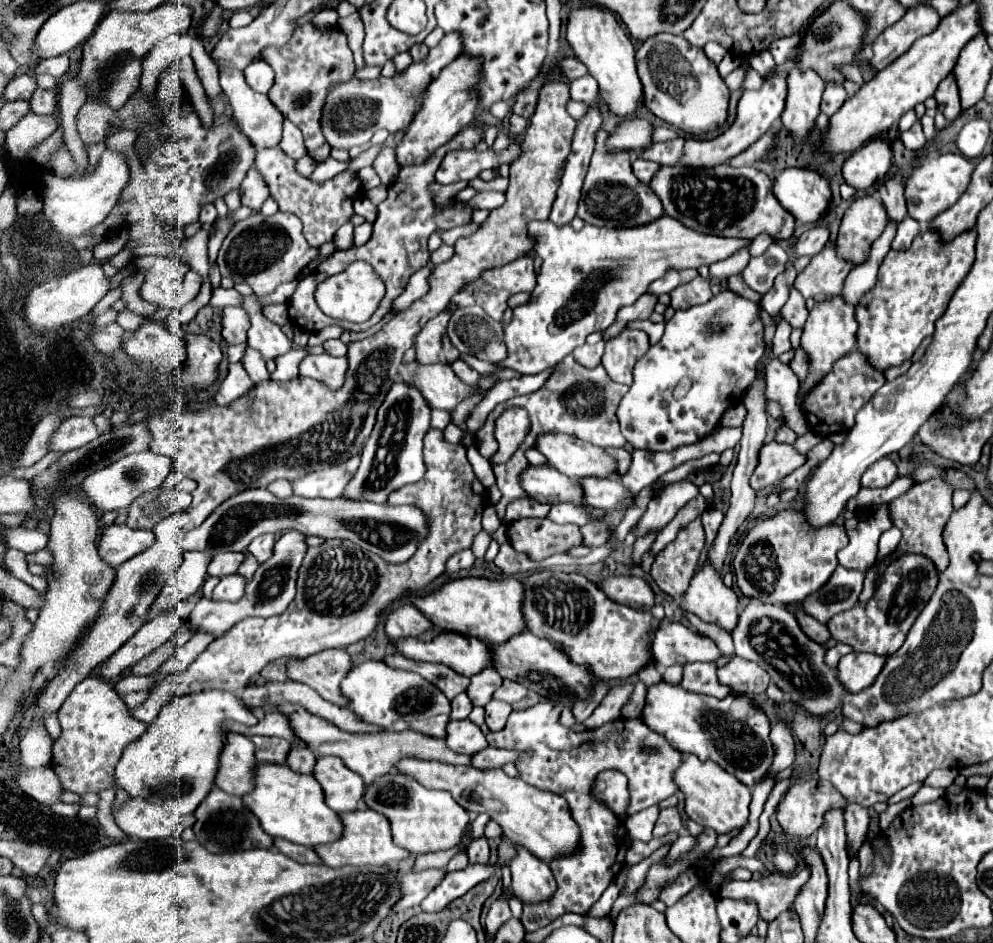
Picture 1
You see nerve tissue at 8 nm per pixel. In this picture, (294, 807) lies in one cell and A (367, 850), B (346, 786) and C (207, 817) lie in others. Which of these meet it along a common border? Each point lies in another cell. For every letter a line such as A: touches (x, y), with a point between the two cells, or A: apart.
A: touches (339, 837)
B: touches (324, 795)
C: touches (257, 818)

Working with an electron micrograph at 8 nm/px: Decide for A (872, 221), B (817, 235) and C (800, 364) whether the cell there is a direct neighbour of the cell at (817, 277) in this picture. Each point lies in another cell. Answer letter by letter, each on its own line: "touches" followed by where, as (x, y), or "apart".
A: touches (844, 256)
B: touches (820, 252)
C: apart

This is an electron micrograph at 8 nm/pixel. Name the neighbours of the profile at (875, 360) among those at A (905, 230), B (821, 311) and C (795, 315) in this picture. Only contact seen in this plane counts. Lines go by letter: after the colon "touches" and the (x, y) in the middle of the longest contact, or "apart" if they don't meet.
A: touches (911, 243)
B: touches (857, 326)
C: apart

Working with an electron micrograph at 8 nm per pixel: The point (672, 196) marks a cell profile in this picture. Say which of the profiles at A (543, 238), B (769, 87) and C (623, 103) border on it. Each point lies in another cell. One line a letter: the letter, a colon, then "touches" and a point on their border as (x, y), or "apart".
A: touches (704, 232)
B: touches (701, 167)
C: apart

